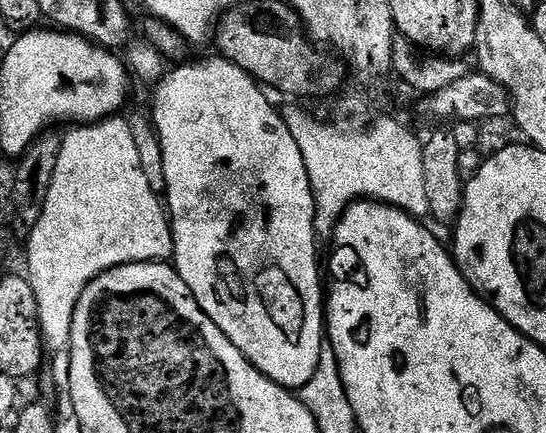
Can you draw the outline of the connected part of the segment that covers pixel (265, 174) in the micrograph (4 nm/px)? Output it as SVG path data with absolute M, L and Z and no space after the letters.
M214 55L211 61L196 61L190 64L182 63L171 68L157 84L154 113L152 112L153 126L163 149L164 175L167 179L164 205L174 231L173 268L177 269L178 277L184 279L186 288L192 291L195 303L202 309L202 316L207 317L211 325L215 325L219 333L223 333L258 372L285 389L301 391L304 383L308 383L308 379L312 379L312 374L316 372L324 348L324 273L323 270L322 273L318 270L320 238L314 231L314 196L308 183L308 169L304 167L304 157L300 155L296 139L292 139L292 131L288 131L285 116L280 109L278 113L277 107L266 98L267 90L249 73L221 55Z

